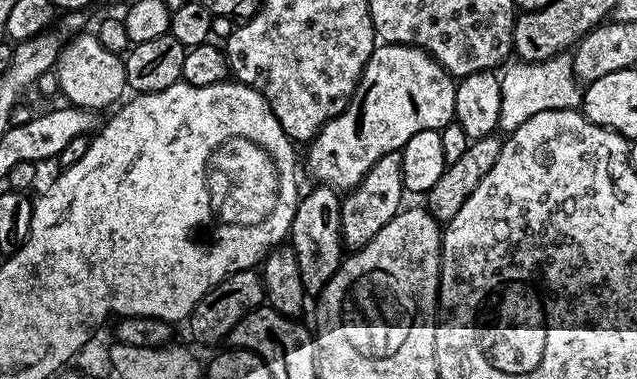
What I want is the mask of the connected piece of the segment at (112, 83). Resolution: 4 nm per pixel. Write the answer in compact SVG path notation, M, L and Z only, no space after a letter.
M79 32L73 35L62 47L62 54L58 58L56 67L59 88L61 97L69 105L99 112L98 110L104 109L105 106L113 107L123 97L121 94L127 93L126 63L119 55L108 52L108 48L103 46L96 48L95 35L86 33Z

